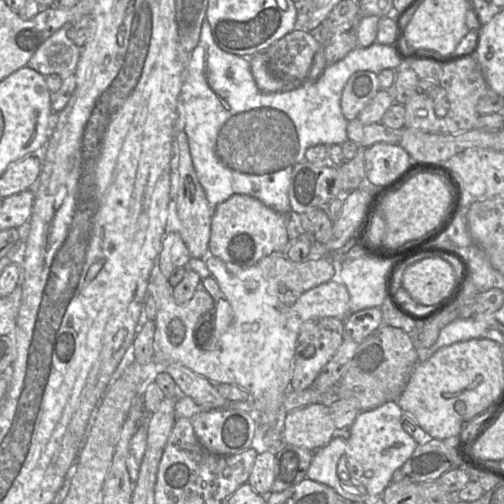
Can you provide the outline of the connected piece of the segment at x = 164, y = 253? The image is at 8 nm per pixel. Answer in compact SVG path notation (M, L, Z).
M167 232L162 240L157 265L168 279L170 274L180 267L187 267L191 259L190 252L179 232Z

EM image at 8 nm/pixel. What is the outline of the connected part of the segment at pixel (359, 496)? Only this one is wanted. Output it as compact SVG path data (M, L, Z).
M388 401L375 409L361 411L347 431L337 431L337 435L325 447L314 452L306 478L333 488L346 502L370 503L382 497L391 484L394 473L404 465L418 446L414 438L404 430L402 414L397 401Z

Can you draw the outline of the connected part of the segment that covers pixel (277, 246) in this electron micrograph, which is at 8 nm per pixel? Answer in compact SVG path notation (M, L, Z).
M235 194L214 209L208 254L248 268L274 252L285 252L291 241L287 233L287 216L280 214L249 195Z

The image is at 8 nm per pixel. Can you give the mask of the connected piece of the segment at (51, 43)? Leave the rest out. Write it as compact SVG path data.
M62 27L50 36L31 57L27 66L44 76L60 75L62 78L75 73L82 49L67 36L68 27Z

